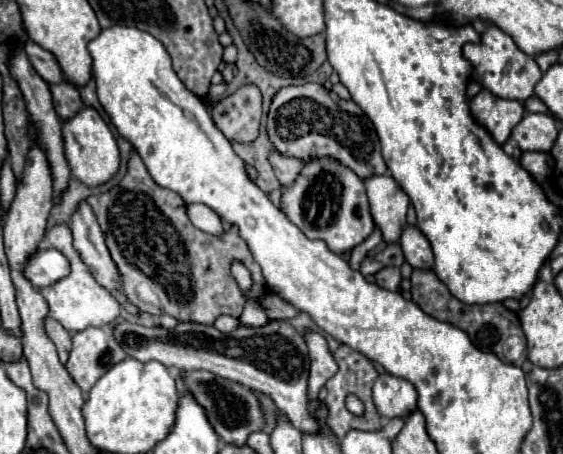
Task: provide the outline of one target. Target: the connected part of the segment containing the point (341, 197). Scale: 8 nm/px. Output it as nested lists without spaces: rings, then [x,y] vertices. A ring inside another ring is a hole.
[[[334,159],[306,163],[296,183],[286,189],[282,187],[282,211],[308,239],[326,241],[328,249],[338,255],[352,251],[374,231],[364,181]]]

